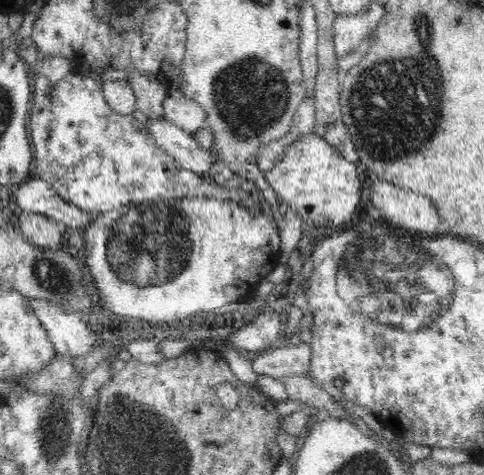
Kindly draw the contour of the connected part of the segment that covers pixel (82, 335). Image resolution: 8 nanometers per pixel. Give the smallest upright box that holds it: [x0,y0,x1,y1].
[27,298,98,360]

